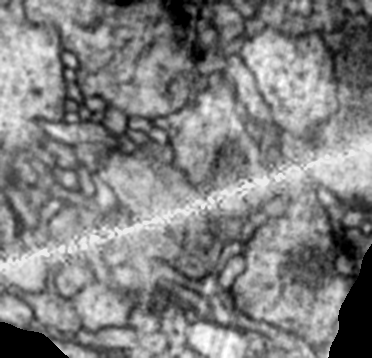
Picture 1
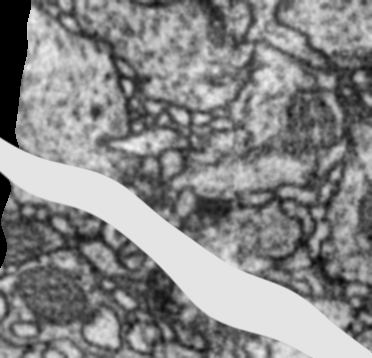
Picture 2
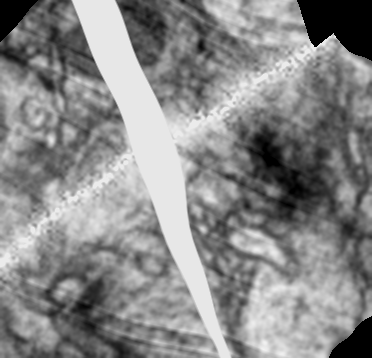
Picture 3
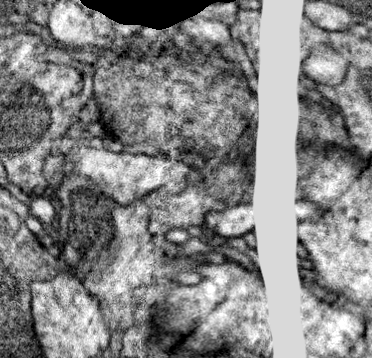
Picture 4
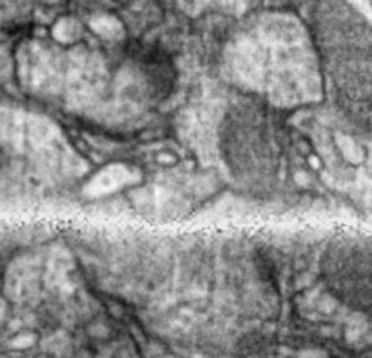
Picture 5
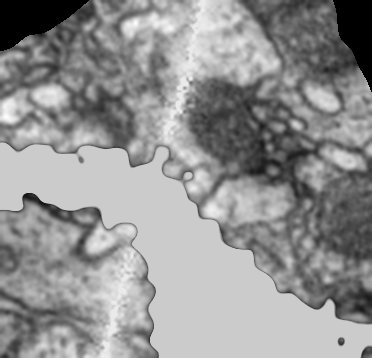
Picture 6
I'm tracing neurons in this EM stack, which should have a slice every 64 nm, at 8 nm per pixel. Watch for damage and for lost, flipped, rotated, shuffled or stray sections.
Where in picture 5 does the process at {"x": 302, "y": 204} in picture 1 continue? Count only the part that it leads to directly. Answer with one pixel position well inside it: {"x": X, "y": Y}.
{"x": 369, "y": 280}

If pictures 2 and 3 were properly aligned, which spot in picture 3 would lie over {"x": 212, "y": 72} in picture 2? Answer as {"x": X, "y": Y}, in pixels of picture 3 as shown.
{"x": 129, "y": 265}

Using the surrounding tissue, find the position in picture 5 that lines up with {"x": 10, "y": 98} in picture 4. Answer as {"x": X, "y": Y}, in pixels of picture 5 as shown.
{"x": 362, "y": 284}

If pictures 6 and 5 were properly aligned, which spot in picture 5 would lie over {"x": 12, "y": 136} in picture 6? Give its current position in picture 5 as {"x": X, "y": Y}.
{"x": 58, "y": 54}

